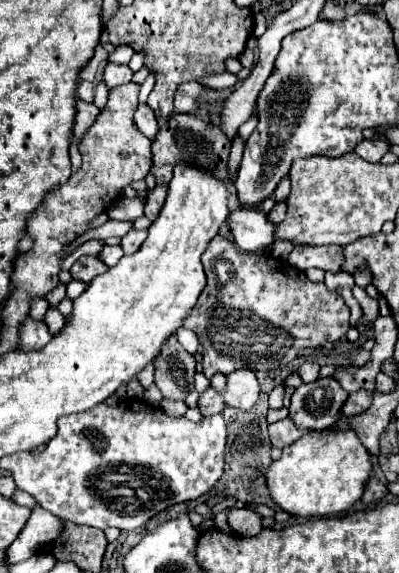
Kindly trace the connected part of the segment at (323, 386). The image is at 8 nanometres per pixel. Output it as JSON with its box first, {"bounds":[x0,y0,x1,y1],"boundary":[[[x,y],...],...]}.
{"bounds":[288,376,348,430],"boundary":[[[334,376],[302,384],[292,394],[292,404],[288,408],[290,418],[298,428],[324,430],[340,418],[340,408],[346,398],[348,392],[342,390]]]}

